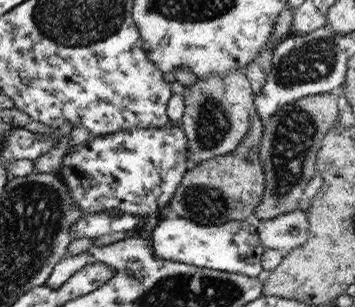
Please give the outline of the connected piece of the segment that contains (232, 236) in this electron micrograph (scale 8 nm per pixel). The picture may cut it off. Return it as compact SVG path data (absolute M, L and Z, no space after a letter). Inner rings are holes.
M162 217L150 234L155 253L167 261L185 262L207 269L238 273L249 277L264 275L264 246L256 234L254 220L228 221L221 225L197 225L185 218Z

